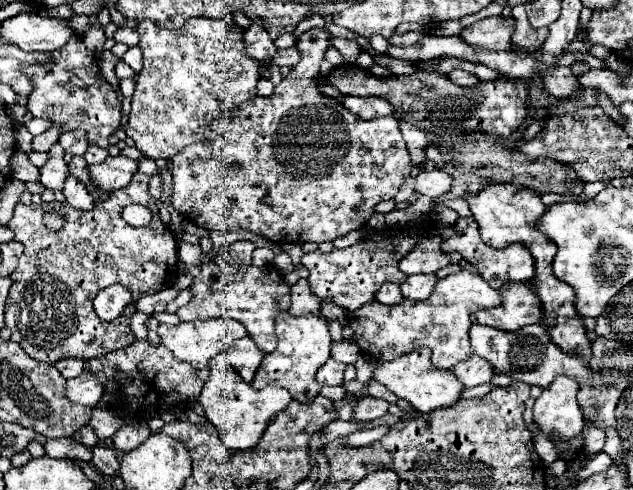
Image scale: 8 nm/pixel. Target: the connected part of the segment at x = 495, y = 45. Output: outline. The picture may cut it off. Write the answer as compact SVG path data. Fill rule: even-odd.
M486 18L480 22L474 22L460 32L460 40L468 40L468 44L478 44L488 50L506 50L512 46L510 36L514 34L514 20L512 18Z

